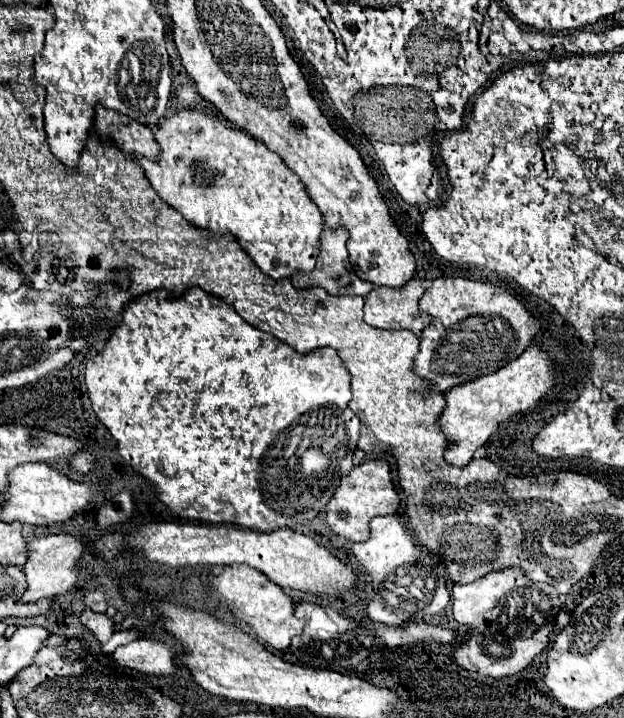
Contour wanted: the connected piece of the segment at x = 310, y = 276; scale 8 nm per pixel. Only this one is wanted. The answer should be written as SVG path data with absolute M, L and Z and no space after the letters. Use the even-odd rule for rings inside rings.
M324 224L324 232L320 234L320 256L318 256L316 268L312 272L294 272L292 284L296 288L322 286L326 292L330 292L334 296L348 296L348 294L366 296L368 292L372 292L374 284L368 284L366 280L358 280L356 272L352 272L346 242L348 242L348 232L344 232L344 228L336 228L336 232L332 232L332 228L326 228L326 224Z

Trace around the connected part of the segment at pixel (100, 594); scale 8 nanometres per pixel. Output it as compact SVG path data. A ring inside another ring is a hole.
M100 588L88 592L86 598L84 598L84 604L86 604L86 608L90 608L90 610L94 610L94 612L106 612L106 608L108 608L106 592L100 590Z

